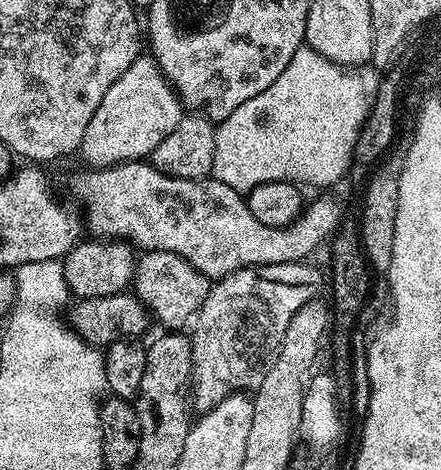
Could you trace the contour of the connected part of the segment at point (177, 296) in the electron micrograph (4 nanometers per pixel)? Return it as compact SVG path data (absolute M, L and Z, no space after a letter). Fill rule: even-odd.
M146 250L136 260L133 292L140 303L156 322L159 321L167 331L179 331L183 324L190 322L198 314L200 307L209 295L213 281L206 277L193 263L181 259L181 255L173 255L169 251Z

